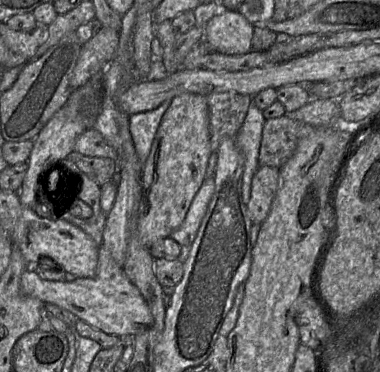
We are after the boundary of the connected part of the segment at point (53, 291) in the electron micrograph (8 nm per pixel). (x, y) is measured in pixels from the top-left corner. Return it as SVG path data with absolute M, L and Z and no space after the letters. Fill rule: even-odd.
M104 246L99 247L95 277L78 277L72 282L44 280L28 266L21 275L20 291L26 296L38 298L44 304L51 303L66 309L78 319L109 335L133 338L153 324L152 314L139 289L129 280L123 267L114 261Z

